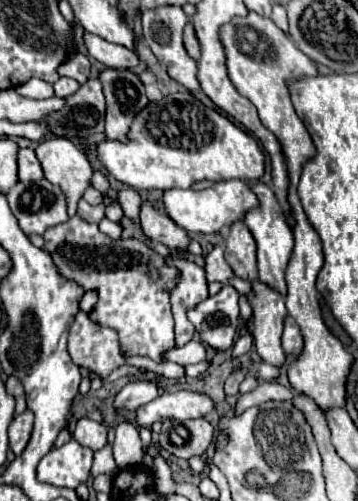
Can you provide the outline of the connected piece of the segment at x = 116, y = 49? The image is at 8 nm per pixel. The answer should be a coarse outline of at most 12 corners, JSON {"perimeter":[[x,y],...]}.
{"perimeter":[[91,32],[83,40],[89,56],[107,68],[135,68],[137,54]]}

